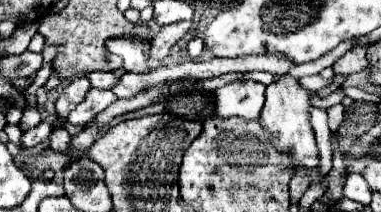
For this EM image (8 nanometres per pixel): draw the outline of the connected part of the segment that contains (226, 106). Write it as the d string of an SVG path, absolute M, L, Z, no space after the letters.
M252 79L232 81L224 87L214 89L216 115L224 119L226 117L258 119L264 107L264 91L266 87Z

